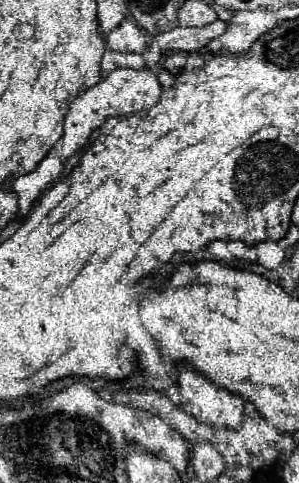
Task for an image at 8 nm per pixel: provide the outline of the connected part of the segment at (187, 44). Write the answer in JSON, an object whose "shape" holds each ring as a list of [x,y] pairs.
{"shape":[[[214,20],[212,24],[206,24],[204,28],[184,28],[176,26],[168,32],[160,32],[158,36],[153,37],[150,48],[144,52],[146,64],[148,66],[157,65],[167,51],[197,52],[203,49],[210,40],[220,38],[226,28],[226,22]]]}

